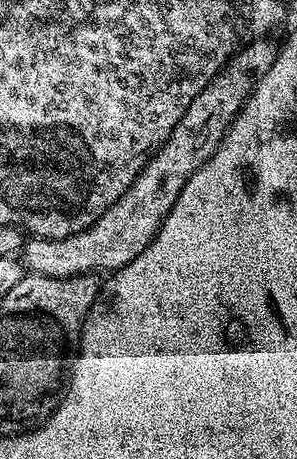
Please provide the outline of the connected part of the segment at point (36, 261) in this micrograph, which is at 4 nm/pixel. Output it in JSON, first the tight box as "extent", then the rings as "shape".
{"extent":[20,39,279,277],"shape":[[[263,39],[243,45],[210,80],[208,87],[196,95],[188,111],[184,111],[180,123],[176,123],[170,138],[150,158],[128,191],[124,191],[124,195],[120,195],[120,199],[84,231],[59,241],[53,241],[50,237],[31,236],[20,250],[23,266],[30,273],[39,273],[45,277],[79,277],[82,273],[109,275],[132,263],[132,259],[136,259],[136,255],[140,255],[140,251],[152,243],[168,211],[172,211],[176,199],[180,199],[184,183],[188,183],[188,179],[192,179],[192,175],[196,175],[196,171],[204,167],[208,159],[212,159],[226,138],[234,118],[260,79],[268,75],[272,63],[276,63],[279,46],[272,42]]]}

